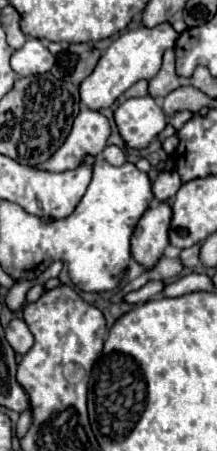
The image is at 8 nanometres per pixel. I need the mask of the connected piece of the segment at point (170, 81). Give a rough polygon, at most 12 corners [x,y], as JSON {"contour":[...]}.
{"contour":[[175,52],[163,56],[159,74],[149,80],[149,94],[163,100],[187,78],[175,72]]}

